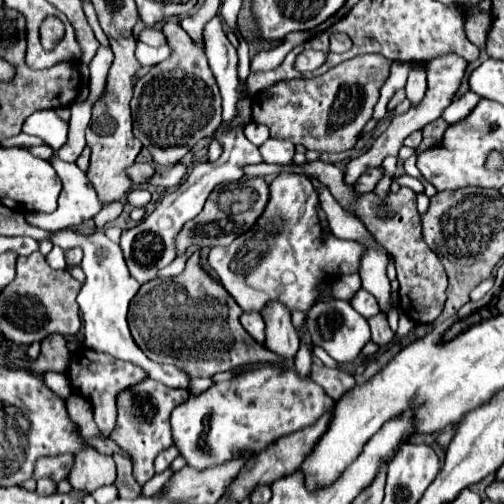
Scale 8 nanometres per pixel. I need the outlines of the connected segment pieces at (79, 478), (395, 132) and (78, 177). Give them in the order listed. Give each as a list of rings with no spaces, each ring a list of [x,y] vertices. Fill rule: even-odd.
[[[83,447],[73,455],[73,471],[69,471],[67,481],[73,489],[93,493],[97,487],[111,485],[115,481],[115,461],[111,455],[93,451],[93,447]]]
[[[441,55],[439,59],[431,59],[431,61],[429,61],[429,69],[427,69],[427,83],[429,83],[429,87],[427,87],[427,93],[425,93],[425,99],[421,101],[421,105],[419,105],[419,107],[411,107],[411,109],[409,109],[405,115],[401,115],[401,117],[391,119],[391,125],[387,127],[387,131],[379,135],[379,139],[373,143],[371,149],[369,149],[365,155],[361,155],[361,157],[357,157],[357,159],[351,159],[351,161],[347,163],[347,169],[345,169],[345,183],[347,183],[347,185],[355,185],[357,179],[359,179],[367,169],[379,169],[381,163],[383,163],[383,159],[385,159],[387,155],[397,155],[397,151],[399,151],[401,145],[403,145],[403,139],[405,139],[409,133],[413,133],[413,131],[417,131],[417,129],[423,129],[427,123],[435,121],[435,119],[443,113],[443,109],[451,103],[453,93],[459,89],[465,67],[467,67],[467,61],[465,61],[463,57],[459,57],[459,55]]]
[[[53,159],[51,165],[63,181],[59,207],[53,213],[27,213],[25,221],[41,229],[67,229],[93,219],[103,209],[103,203],[85,173],[77,165],[59,159]]]

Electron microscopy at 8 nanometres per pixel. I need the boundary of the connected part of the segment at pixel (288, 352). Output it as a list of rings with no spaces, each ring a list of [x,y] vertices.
[[[269,301],[263,307],[261,315],[265,319],[265,347],[283,355],[283,367],[291,369],[293,357],[299,349],[299,337],[291,323],[291,311],[285,305],[281,305],[281,301]]]

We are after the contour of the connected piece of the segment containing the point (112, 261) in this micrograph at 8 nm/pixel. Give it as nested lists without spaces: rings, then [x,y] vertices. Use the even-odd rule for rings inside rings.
[[[73,229],[56,231],[49,233],[49,241],[53,245],[59,245],[61,249],[69,249],[69,247],[81,247],[85,257],[83,257],[83,271],[87,275],[87,281],[81,287],[81,293],[77,297],[77,303],[81,307],[81,315],[83,315],[83,345],[89,351],[101,351],[107,355],[113,355],[121,361],[129,361],[129,363],[137,363],[139,367],[145,367],[145,371],[149,371],[149,377],[153,377],[155,381],[161,381],[165,385],[173,385],[173,387],[187,387],[189,385],[189,375],[185,375],[181,369],[177,371],[177,367],[173,365],[157,365],[151,359],[147,359],[143,355],[141,349],[137,349],[137,343],[133,343],[129,325],[127,325],[127,307],[129,301],[133,299],[133,295],[139,289],[139,283],[129,275],[129,269],[125,265],[121,247],[117,243],[113,243],[111,239],[105,237],[103,231],[95,231],[91,235],[81,235]]]

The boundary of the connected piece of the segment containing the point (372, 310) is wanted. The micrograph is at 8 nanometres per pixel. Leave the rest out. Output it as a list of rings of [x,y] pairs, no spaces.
[[[359,289],[357,295],[351,299],[351,305],[363,315],[363,317],[373,317],[377,315],[381,309],[377,307],[377,299],[373,299],[373,295],[369,295],[365,289]]]

